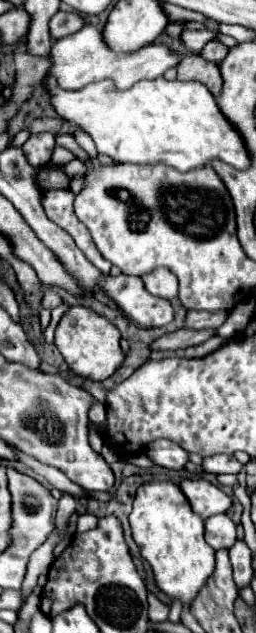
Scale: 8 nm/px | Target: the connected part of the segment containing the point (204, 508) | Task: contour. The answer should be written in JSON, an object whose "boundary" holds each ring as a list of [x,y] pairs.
{"boundary":[[[184,479],[180,483],[180,489],[202,519],[218,513],[228,513],[232,507],[232,499],[218,485],[208,483],[206,479]]]}

